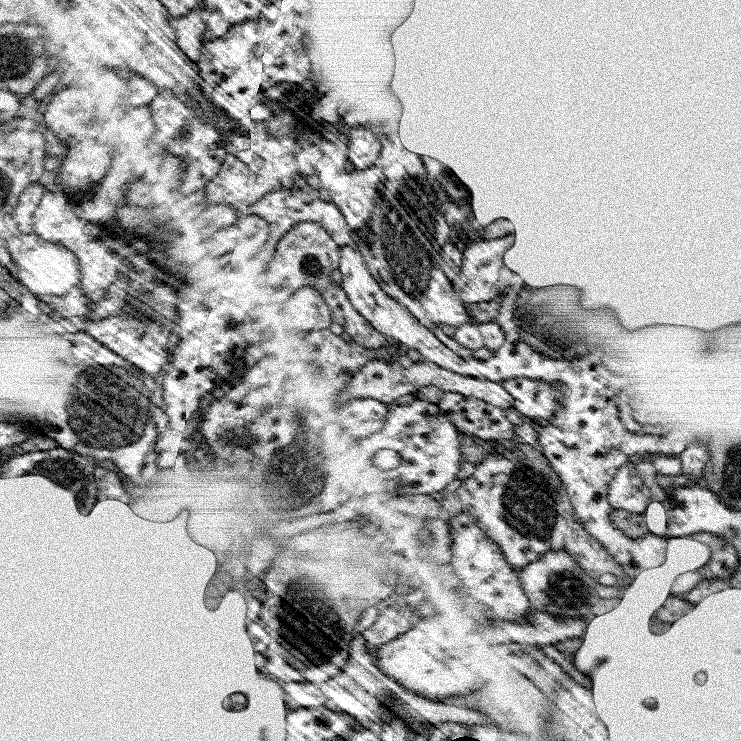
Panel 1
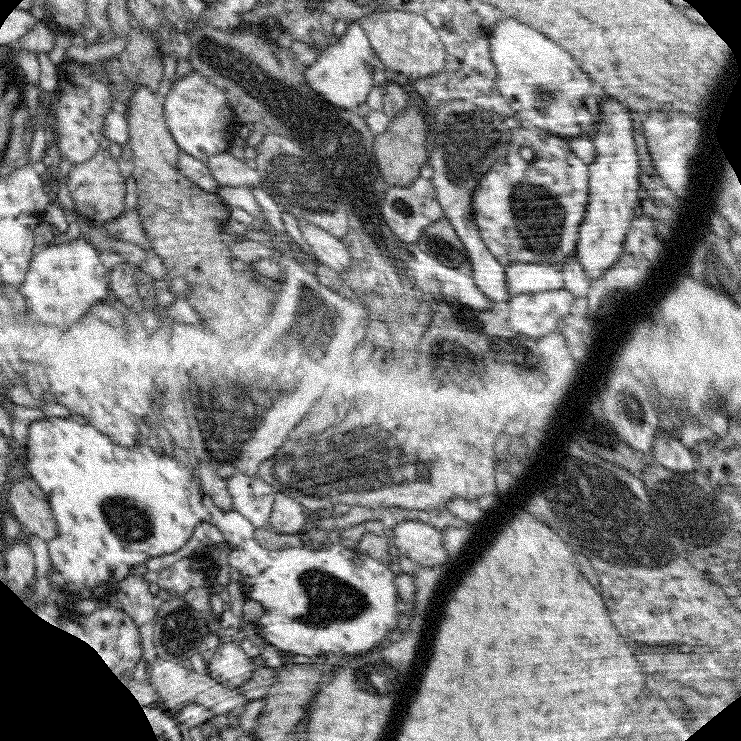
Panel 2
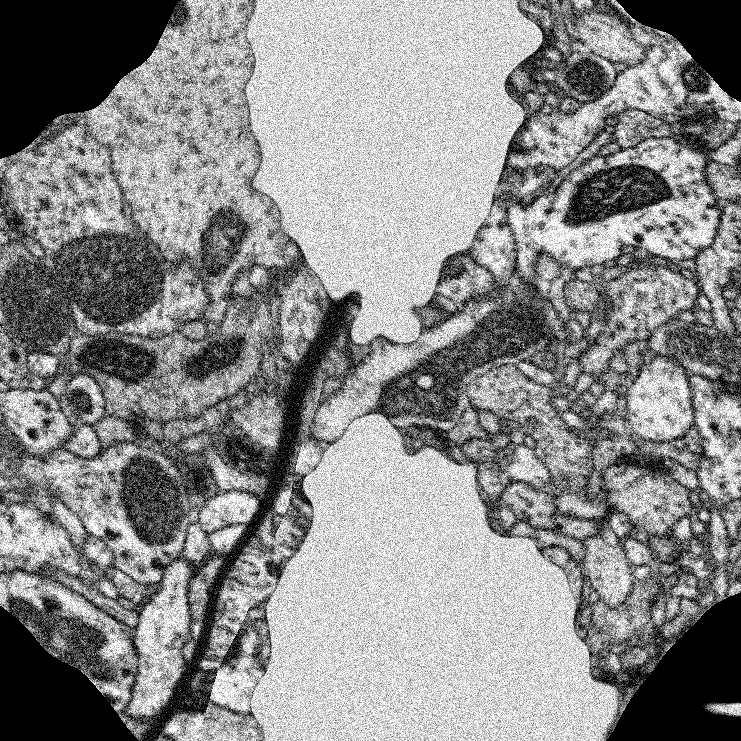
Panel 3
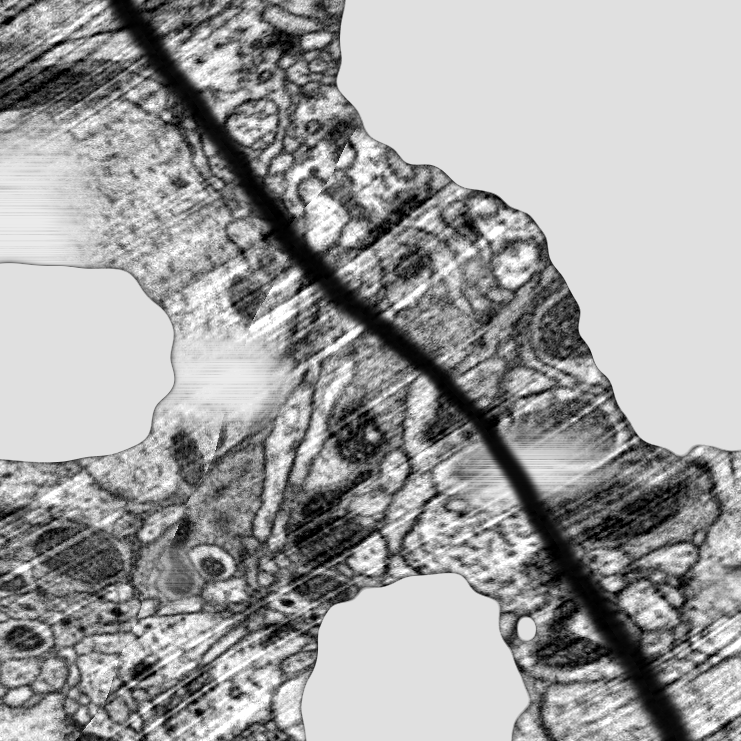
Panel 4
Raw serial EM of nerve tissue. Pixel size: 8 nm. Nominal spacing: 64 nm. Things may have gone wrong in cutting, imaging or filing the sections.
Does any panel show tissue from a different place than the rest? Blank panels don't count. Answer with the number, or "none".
1

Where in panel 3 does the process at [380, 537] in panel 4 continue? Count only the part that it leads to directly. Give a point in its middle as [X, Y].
[241, 509]

